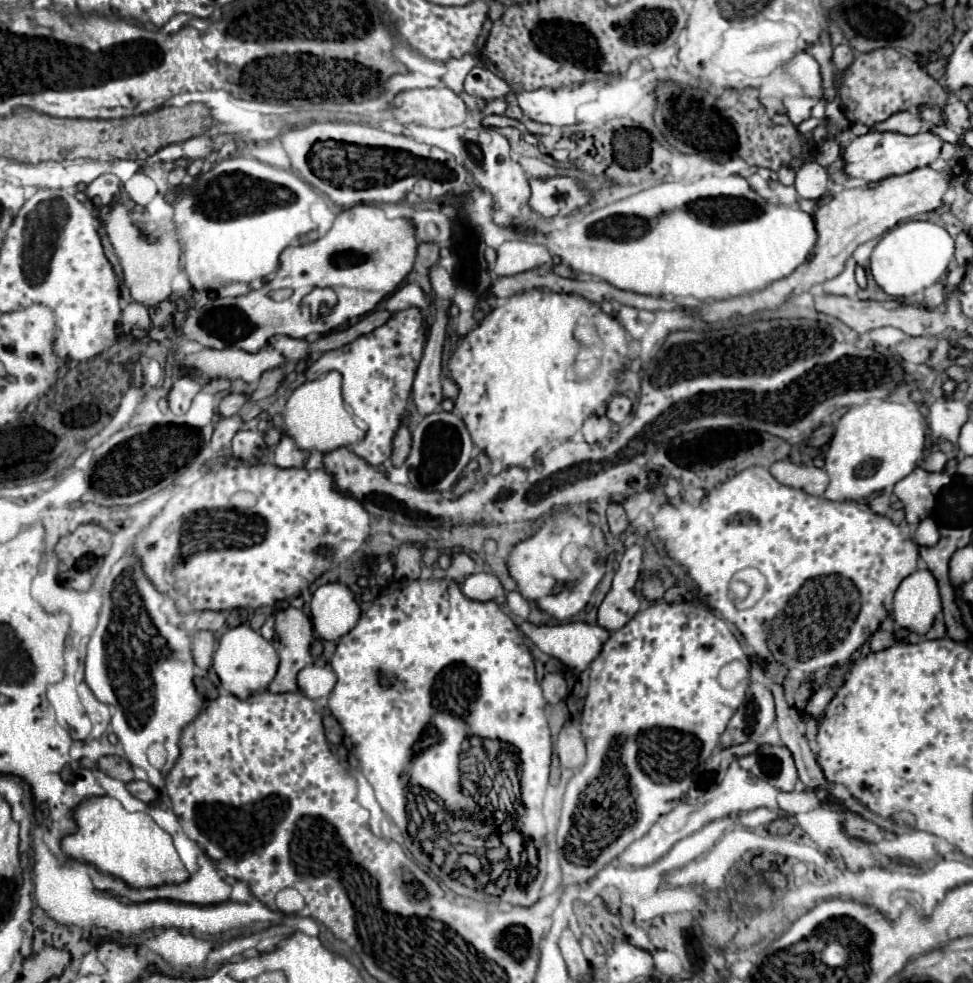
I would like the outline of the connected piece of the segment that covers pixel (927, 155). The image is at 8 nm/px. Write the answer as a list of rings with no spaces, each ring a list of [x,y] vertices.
[[[868,132],[864,136],[854,138],[854,142],[846,148],[842,160],[850,176],[864,178],[866,182],[878,182],[888,176],[898,176],[916,168],[930,166],[940,158],[942,144],[942,138],[934,132],[918,132],[914,136],[904,136],[896,132]]]

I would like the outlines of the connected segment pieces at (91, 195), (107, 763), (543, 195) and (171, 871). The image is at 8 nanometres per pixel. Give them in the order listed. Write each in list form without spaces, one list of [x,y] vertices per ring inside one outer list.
[[[102,174],[98,176],[94,182],[88,184],[86,188],[86,196],[88,200],[94,204],[94,208],[102,208],[112,204],[112,200],[116,198],[116,194],[122,190],[122,182],[120,178],[112,176],[112,174]]]
[[[104,756],[104,758],[100,758],[98,768],[102,772],[106,772],[108,776],[116,778],[116,780],[122,780],[122,782],[132,782],[134,780],[134,770],[132,770],[130,762],[120,760],[118,756]]]
[[[532,178],[530,188],[530,208],[544,218],[566,216],[590,200],[590,192],[572,178]]]
[[[102,796],[84,800],[74,810],[74,820],[78,830],[62,838],[62,850],[70,858],[94,864],[98,870],[118,876],[134,888],[184,882],[188,878],[188,872],[172,844],[172,836],[146,812],[126,812],[118,800]]]

